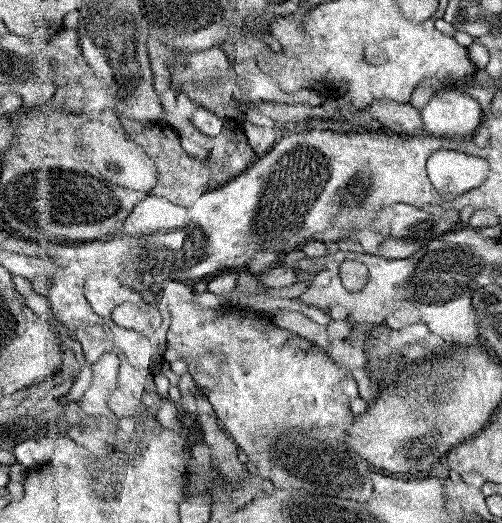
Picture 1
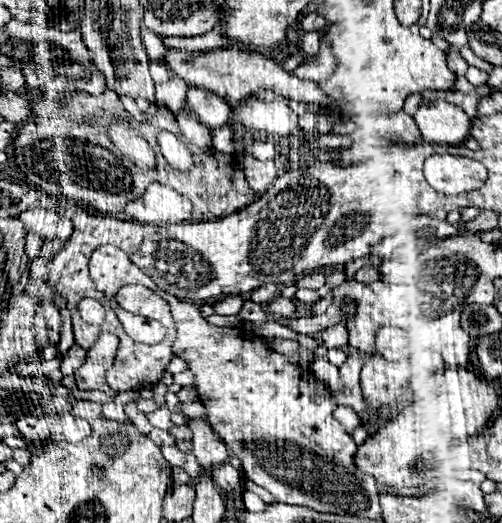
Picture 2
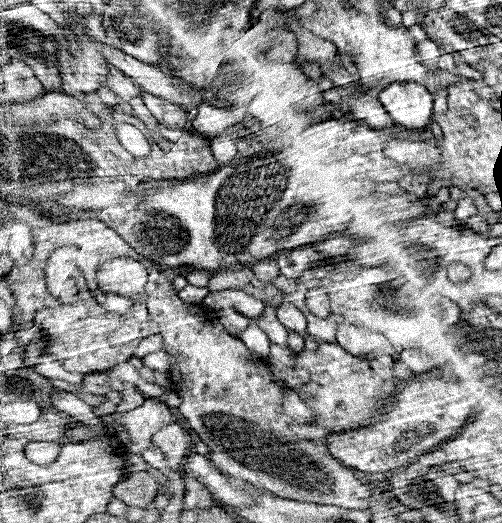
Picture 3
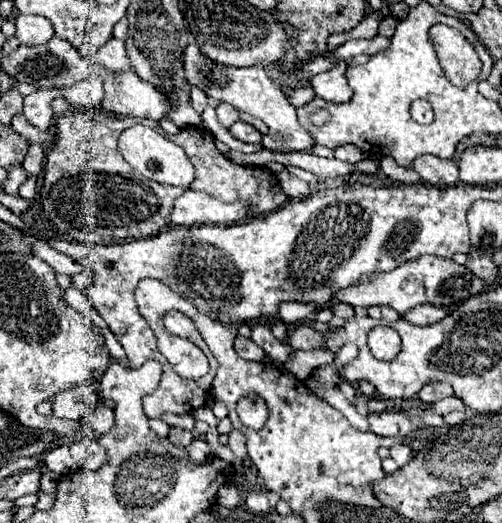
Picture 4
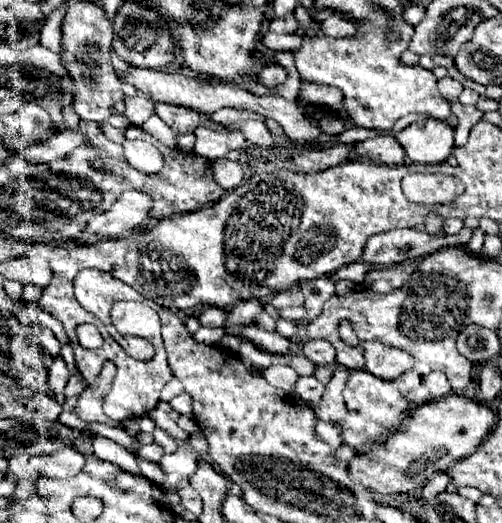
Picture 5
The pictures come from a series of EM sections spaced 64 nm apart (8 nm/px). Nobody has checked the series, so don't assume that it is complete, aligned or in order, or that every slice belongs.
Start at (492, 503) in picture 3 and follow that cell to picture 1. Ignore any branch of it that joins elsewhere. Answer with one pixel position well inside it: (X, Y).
(497, 505)

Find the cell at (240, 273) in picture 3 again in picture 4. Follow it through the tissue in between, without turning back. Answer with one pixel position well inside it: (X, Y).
(291, 312)

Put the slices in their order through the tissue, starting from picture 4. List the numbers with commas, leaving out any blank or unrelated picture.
4, 1, 2, 5, 3

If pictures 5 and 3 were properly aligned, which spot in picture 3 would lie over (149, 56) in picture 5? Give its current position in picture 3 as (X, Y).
(140, 48)

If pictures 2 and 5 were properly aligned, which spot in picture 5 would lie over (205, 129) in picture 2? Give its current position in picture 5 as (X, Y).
(174, 135)

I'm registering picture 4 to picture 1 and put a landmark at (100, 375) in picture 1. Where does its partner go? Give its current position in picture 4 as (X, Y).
(143, 382)

